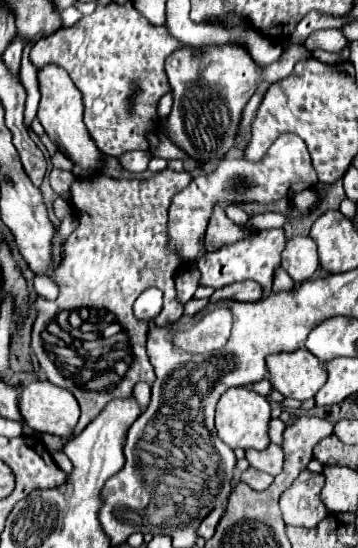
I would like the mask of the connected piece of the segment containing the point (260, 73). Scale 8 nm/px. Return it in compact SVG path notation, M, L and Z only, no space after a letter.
M232 42L222 46L204 46L204 48L182 46L180 50L172 52L166 58L166 66L164 66L174 96L174 106L168 116L168 132L166 132L170 140L178 148L186 150L194 160L218 164L230 152L230 146L234 146L234 132L238 132L238 118L242 114L242 106L246 106L246 102L258 90L258 84L262 80L282 80L291 74L298 61L312 57L312 53L308 52L303 44L291 44L286 48L288 49L284 50L280 60L264 68L252 60L252 56L242 44L232 44Z

